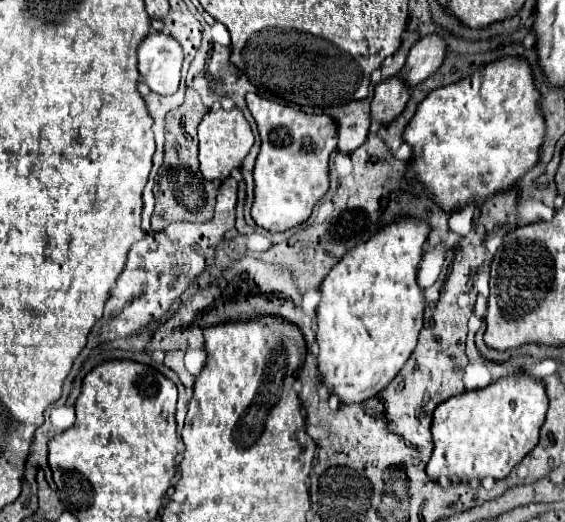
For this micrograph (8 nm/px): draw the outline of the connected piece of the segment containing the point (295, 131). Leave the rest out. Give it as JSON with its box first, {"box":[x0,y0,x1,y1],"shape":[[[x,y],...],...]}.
{"box":[246,94,336,232],"shape":[[[258,94],[246,96],[246,106],[258,124],[258,132],[262,136],[262,146],[256,158],[254,168],[254,204],[252,218],[260,228],[270,232],[284,232],[308,220],[316,202],[328,190],[328,158],[336,150],[336,122],[326,114],[304,114],[290,106],[282,106],[278,102],[266,100]]]}

